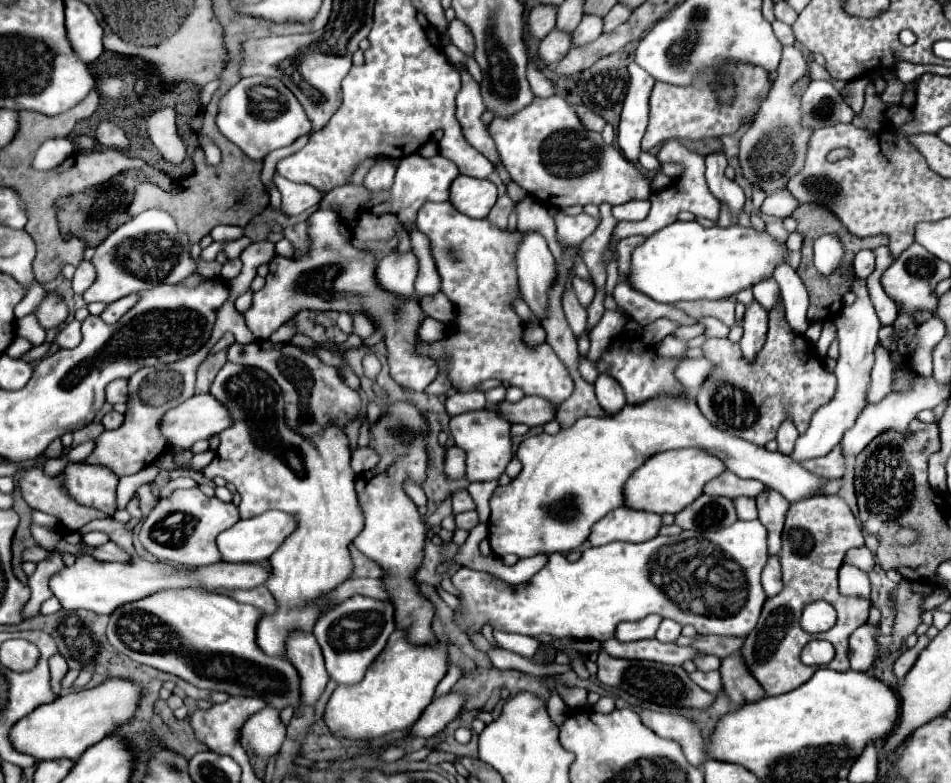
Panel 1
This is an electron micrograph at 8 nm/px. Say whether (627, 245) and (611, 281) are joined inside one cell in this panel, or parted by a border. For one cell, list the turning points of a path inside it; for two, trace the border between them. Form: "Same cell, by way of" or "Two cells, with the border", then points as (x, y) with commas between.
Two cells, with the border (617, 259), (619, 276), (623, 280)

